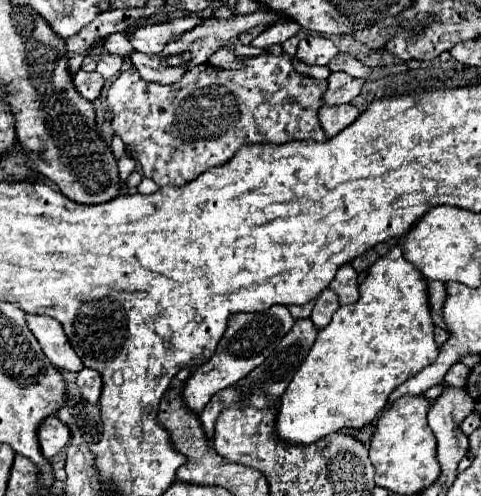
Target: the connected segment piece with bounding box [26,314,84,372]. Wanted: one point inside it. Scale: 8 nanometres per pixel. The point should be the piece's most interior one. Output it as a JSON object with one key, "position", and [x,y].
{"position":[48,332]}

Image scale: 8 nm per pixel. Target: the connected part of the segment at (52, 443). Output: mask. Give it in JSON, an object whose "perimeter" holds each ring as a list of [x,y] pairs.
{"perimeter":[[[48,416],[42,422],[42,428],[38,428],[38,442],[42,448],[42,456],[46,458],[56,456],[68,444],[68,440],[70,440],[70,430],[56,416]]]}

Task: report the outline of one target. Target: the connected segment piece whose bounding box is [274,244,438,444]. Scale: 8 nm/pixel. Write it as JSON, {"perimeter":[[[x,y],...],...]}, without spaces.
{"perimeter":[[[396,244],[370,268],[366,280],[360,284],[358,302],[340,306],[332,316],[332,322],[318,332],[302,368],[298,368],[280,398],[274,434],[290,444],[312,444],[342,428],[362,428],[382,414],[390,392],[398,384],[430,366],[436,356],[438,346],[434,344],[434,320],[430,316],[426,278],[404,258],[400,246]]]}

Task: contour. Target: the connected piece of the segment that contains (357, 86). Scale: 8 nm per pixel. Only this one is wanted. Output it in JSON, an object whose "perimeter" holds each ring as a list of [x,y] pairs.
{"perimeter":[[[332,72],[328,78],[328,90],[324,94],[324,104],[348,104],[362,90],[364,80],[354,78],[346,72]]]}

